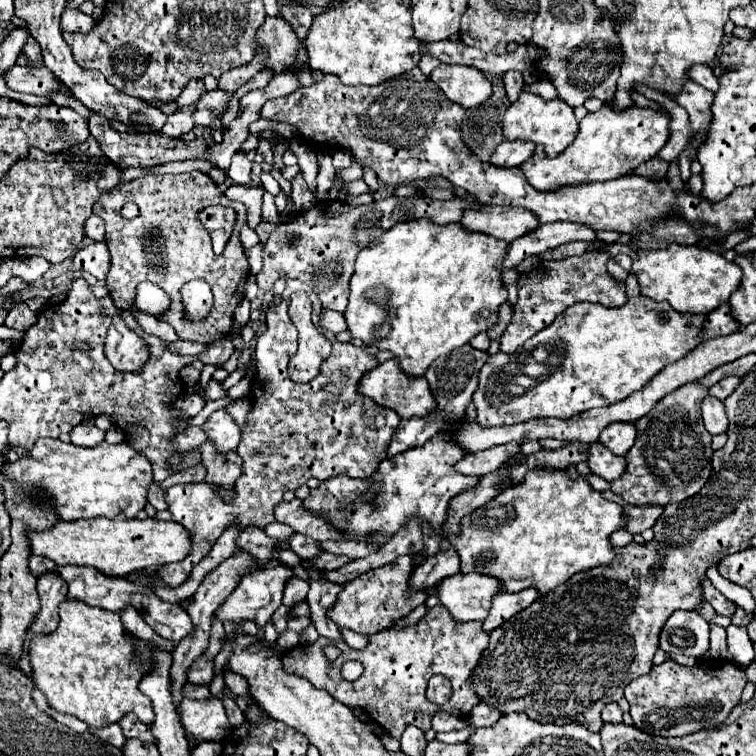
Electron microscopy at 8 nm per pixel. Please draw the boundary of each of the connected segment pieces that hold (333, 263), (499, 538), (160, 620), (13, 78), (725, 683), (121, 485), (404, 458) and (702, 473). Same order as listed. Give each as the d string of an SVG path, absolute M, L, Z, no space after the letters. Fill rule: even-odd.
M389 197L373 201L371 205L351 207L341 201L327 201L325 207L315 205L311 211L299 213L293 223L279 225L263 247L263 269L257 273L257 285L265 291L273 289L277 279L301 279L303 283L313 283L323 309L345 311L349 295L349 279L353 273L357 253L379 239L389 227L399 221L431 217L435 223L461 221L461 213L467 209L481 209L483 203L471 203L463 197L453 197L449 201L427 199L427 197ZM289 237L299 237L297 245L287 243Z
M539 467L525 475L521 485L509 487L499 493L495 499L473 511L461 521L457 535L449 535L443 541L443 549L455 549L461 557L461 573L479 571L491 577L497 577L503 585L503 591L517 593L527 587L537 587L541 595L553 591L557 585L565 583L571 575L609 565L615 557L611 547L611 533L625 527L623 507L607 501L599 491L595 491L585 479L571 479L565 469L547 469Z
M69 565L69 567L61 567L61 569L53 569L53 573L59 573L61 579L65 579L65 583L69 585L69 593L67 593L67 599L77 599L77 601L83 601L91 607L103 607L107 611L115 611L115 613L121 613L127 605L133 605L137 607L141 619L161 637L165 639L171 639L175 643L179 643L185 635L189 635L193 631L193 623L187 615L187 611L179 605L173 605L173 603L165 603L161 601L153 591L151 587L147 585L141 585L141 583L133 583L129 579L109 579L101 573L97 573L93 567L77 567L77 565Z
M11 67L3 75L9 89L19 93L31 93L39 97L49 97L51 93L63 93L67 97L73 97L69 89L63 89L57 83L57 77L47 67Z
M671 659L657 665L645 677L633 679L625 687L635 727L661 737L683 737L703 729L717 729L725 723L731 709L739 703L747 685L745 667L727 659L705 661L705 665L683 667Z
M55 439L43 459L31 457L21 447L15 451L21 455L21 459L15 463L5 463L1 473L5 473L25 489L43 489L45 495L55 501L53 509L63 521L89 517L115 519L119 513L135 517L147 503L147 489L153 479L151 463L145 455L133 451L125 441L117 445L101 441L97 447L85 449Z
M463 419L457 423L445 423L445 427L423 447L387 457L379 465L377 473L367 479L335 475L327 481L321 481L319 487L311 489L309 497L303 499L303 507L317 515L329 517L331 523L337 523L337 527L343 531L373 533L373 543L377 545L387 543L409 517L421 517L423 521L431 523L433 529L439 529L445 523L449 501L461 491L477 487L477 481L481 481L479 477L461 475L453 469L455 463L467 455L453 439L461 423Z
M689 383L683 385L681 389L675 389L673 393L665 395L655 407L653 411L649 411L647 415L643 415L641 419L635 421L637 427L637 439L635 445L629 449L629 453L625 455L627 459L627 471L615 479L611 483L611 491L615 495L621 495L629 505L667 505L667 503L675 503L675 501L683 501L693 497L709 479L711 475L711 435L705 431L703 423L701 423L701 413L699 413L699 405L703 399L697 401L697 397L705 397L707 389L701 383Z

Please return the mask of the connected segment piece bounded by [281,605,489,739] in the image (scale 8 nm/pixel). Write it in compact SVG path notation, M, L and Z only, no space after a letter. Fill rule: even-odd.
M437 605L429 609L427 617L419 619L411 627L389 627L385 631L379 631L377 635L369 635L367 639L369 643L365 649L353 651L343 639L337 641L319 637L311 645L301 643L285 651L281 661L287 673L309 679L311 683L315 683L315 687L323 687L337 701L345 703L351 709L367 711L375 723L379 723L389 735L397 739L403 735L407 725L415 725L421 731L431 729L431 719L437 711L445 711L455 717L467 717L469 711L481 701L471 685L473 667L477 667L477 661L481 659L485 647L489 647L489 633L483 631L481 621L457 623L457 619L453 619L449 611L445 611L445 607ZM331 641L343 651L343 655L333 663L329 663L323 655L323 647ZM351 659L363 663L365 673L357 681L347 683L339 671L341 665ZM431 675L445 675L453 685L453 695L445 705L435 705L425 697Z

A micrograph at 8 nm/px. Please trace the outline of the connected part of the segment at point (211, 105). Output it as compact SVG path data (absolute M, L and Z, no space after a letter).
M217 89L217 91L205 93L197 103L197 111L193 113L195 123L203 125L203 127L215 127L213 123L219 121L219 129L225 129L221 125L221 117L225 115L229 101L231 101L231 93L227 93L227 91Z

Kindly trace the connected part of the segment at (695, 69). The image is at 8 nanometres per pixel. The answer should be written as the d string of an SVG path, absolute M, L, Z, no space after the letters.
M693 65L693 67L689 67L689 79L693 79L695 83L703 85L705 89L709 89L709 91L713 91L713 93L715 93L717 87L719 87L717 77L713 75L711 67L707 67L707 65Z

